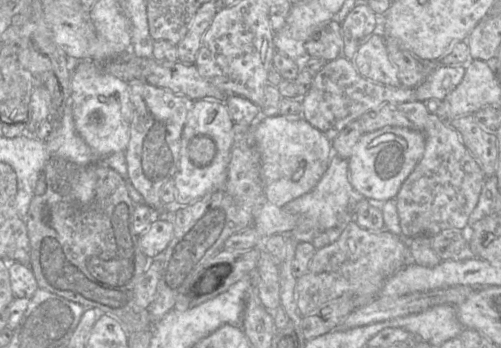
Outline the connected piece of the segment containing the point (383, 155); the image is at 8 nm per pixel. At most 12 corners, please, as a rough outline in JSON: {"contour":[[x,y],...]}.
{"contour":[[364,133],[347,160],[355,194],[396,198],[422,159],[425,136]]}

